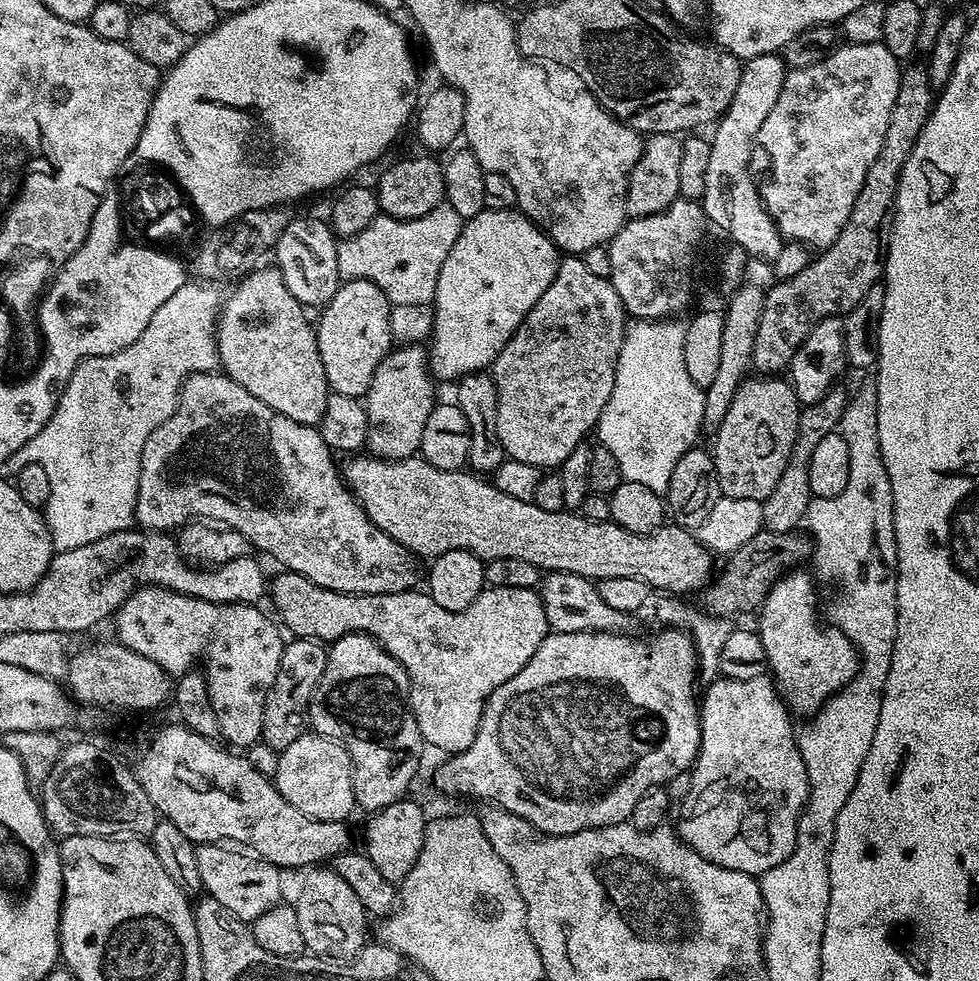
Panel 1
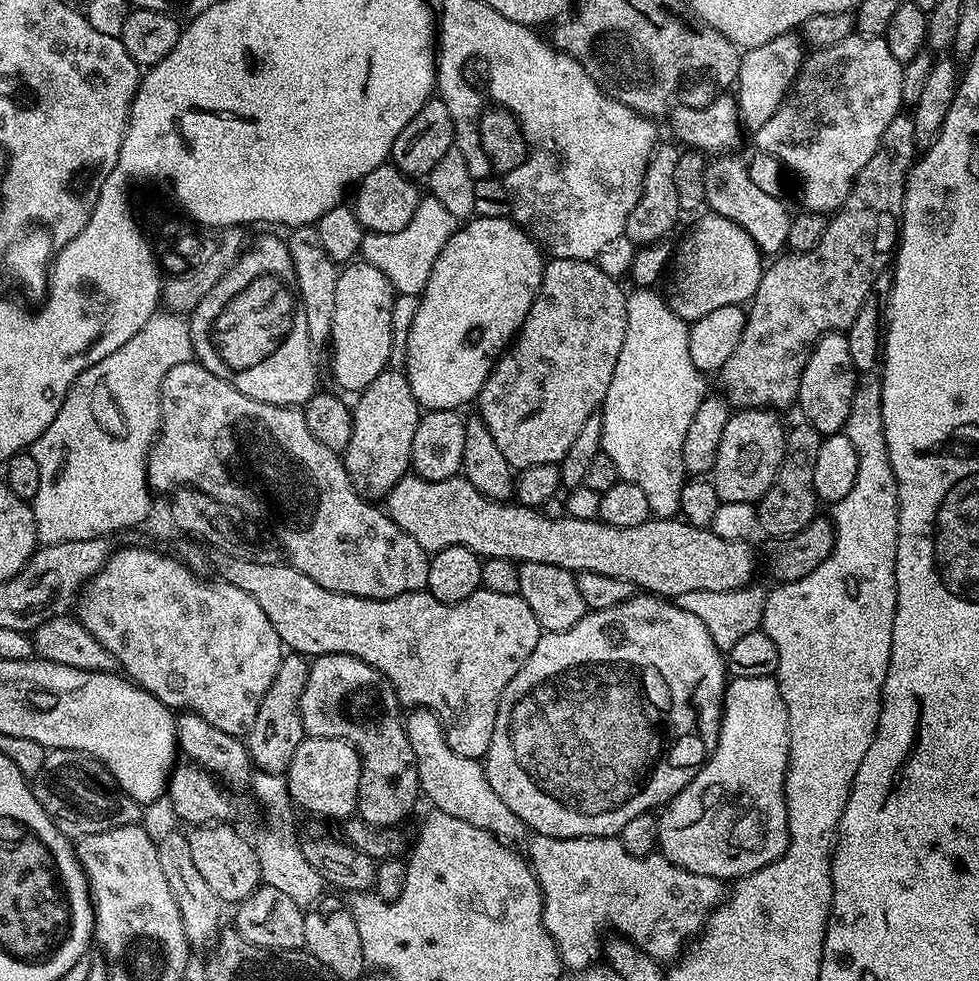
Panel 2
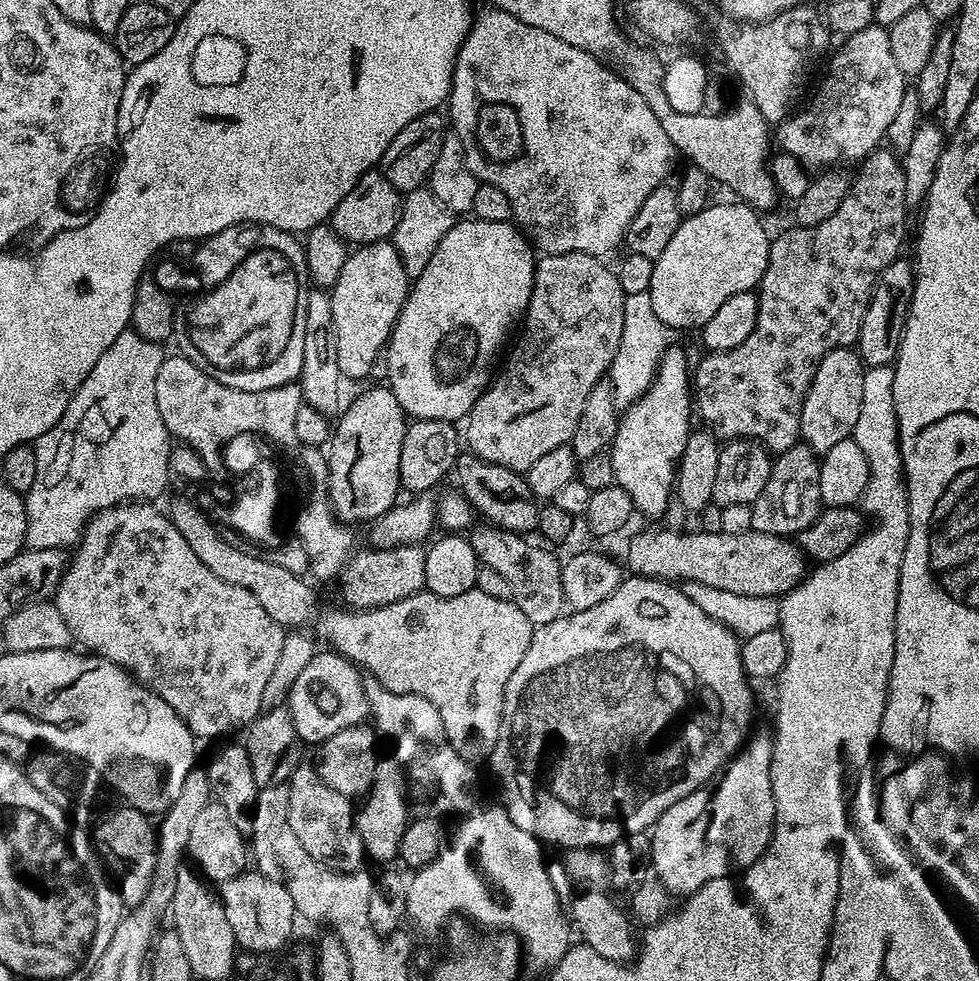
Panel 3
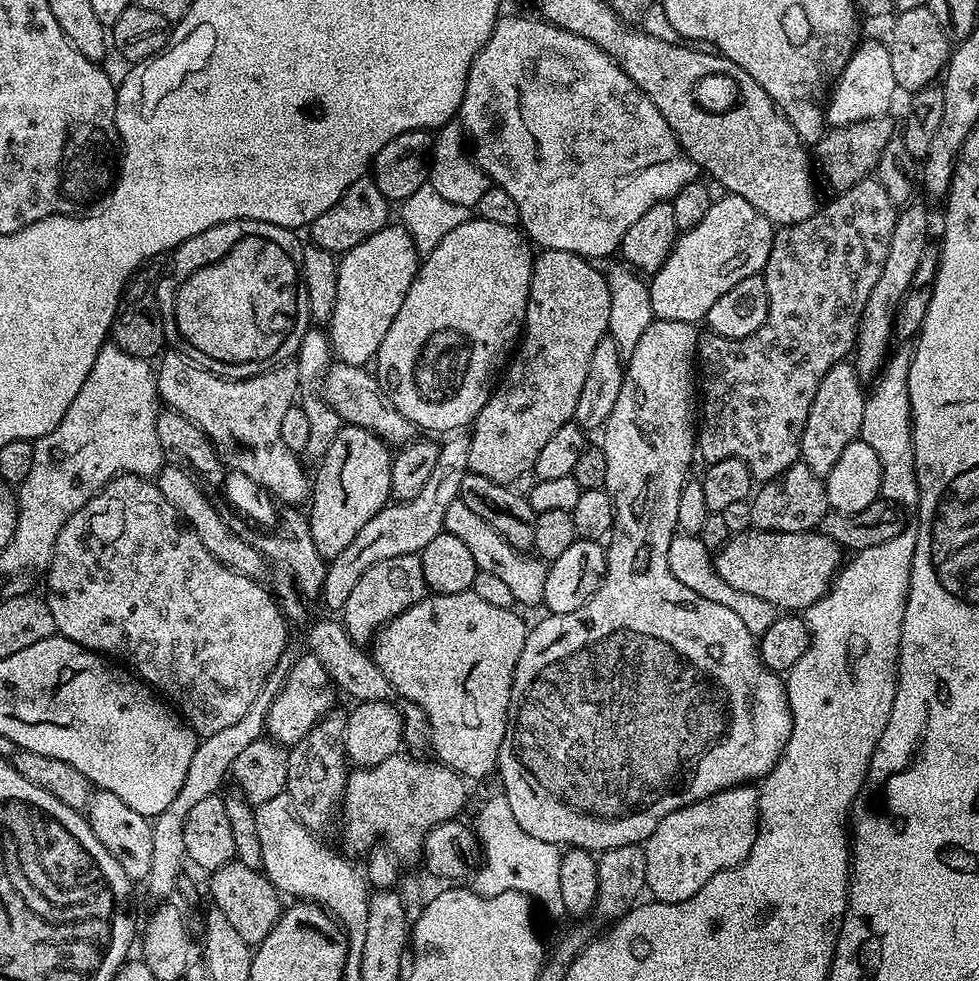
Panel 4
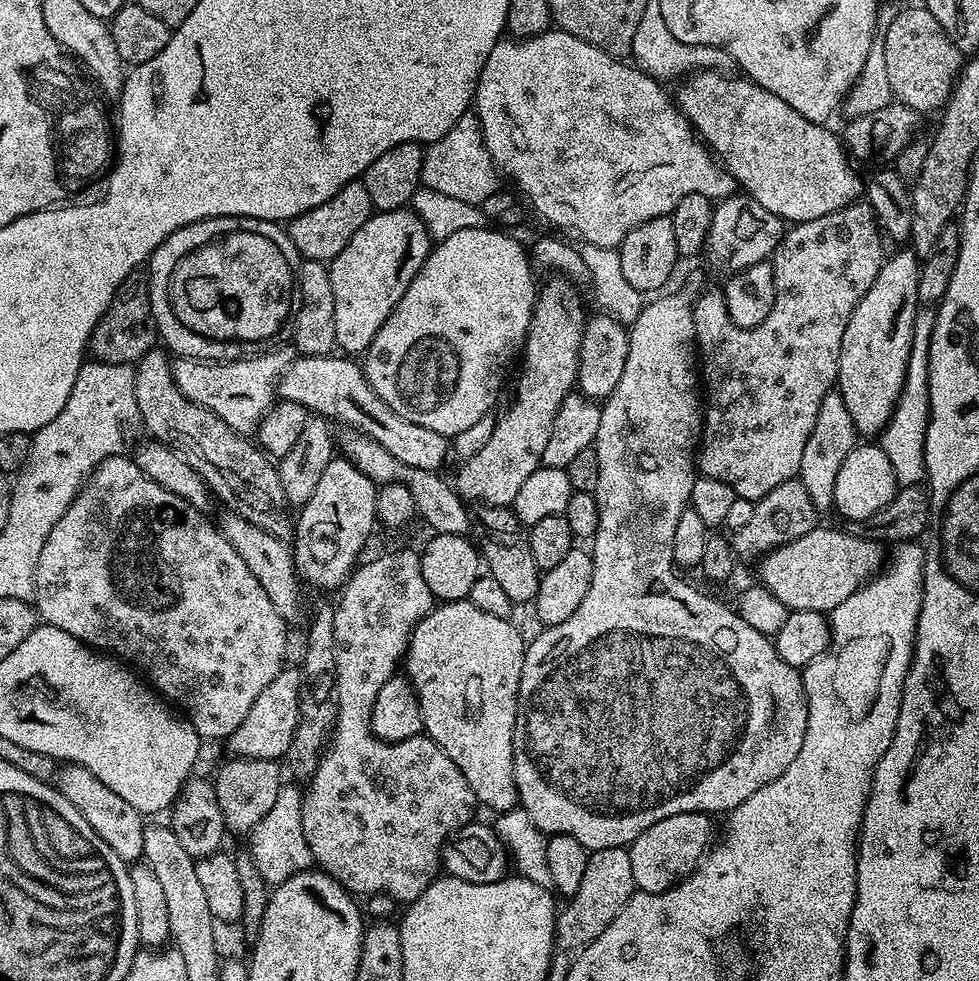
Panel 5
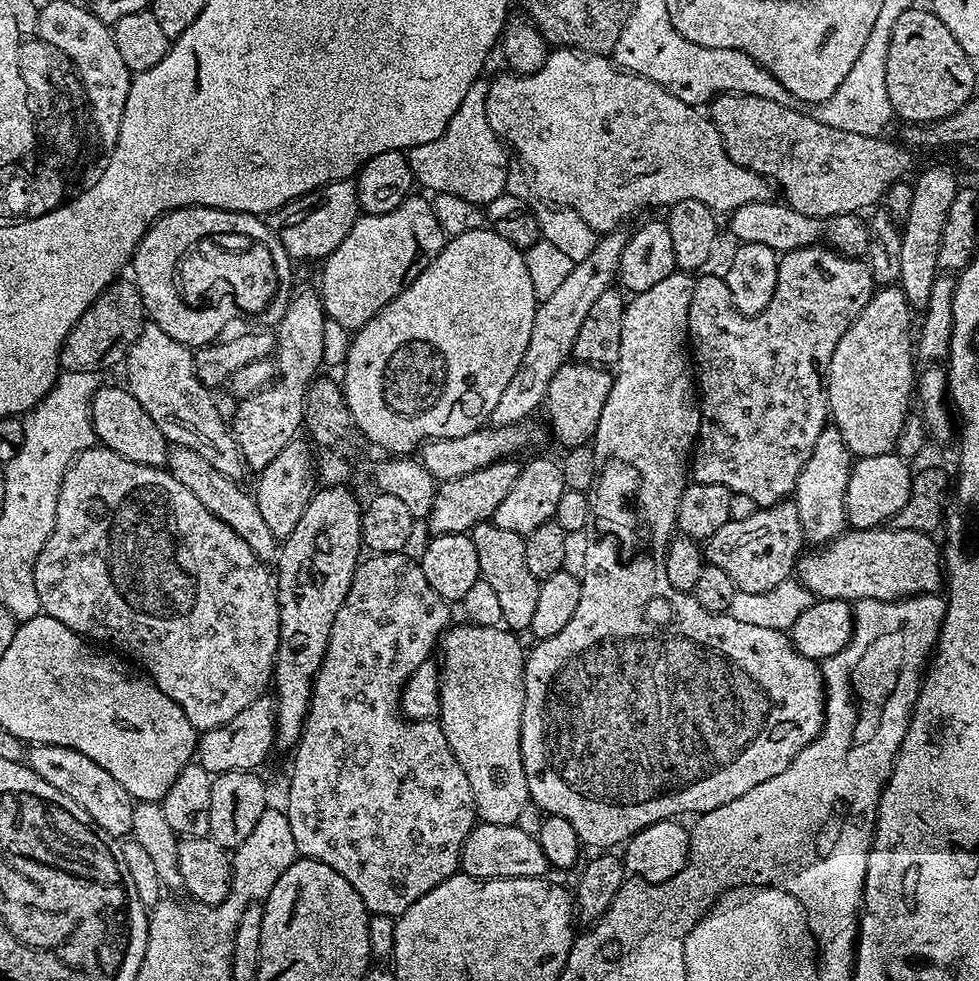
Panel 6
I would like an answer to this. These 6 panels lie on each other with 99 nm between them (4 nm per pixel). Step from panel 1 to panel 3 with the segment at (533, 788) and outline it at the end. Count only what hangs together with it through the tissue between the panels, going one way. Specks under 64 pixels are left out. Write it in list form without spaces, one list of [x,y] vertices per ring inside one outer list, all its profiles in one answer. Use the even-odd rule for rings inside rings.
[[[635,574],[621,579],[614,594],[598,602],[598,606],[582,608],[559,616],[549,624],[539,625],[532,633],[526,654],[522,654],[522,662],[518,662],[518,670],[514,670],[510,682],[506,682],[502,726],[490,757],[492,772],[504,795],[502,805],[513,822],[545,845],[557,844],[560,850],[604,850],[629,833],[647,833],[656,819],[674,806],[674,802],[686,798],[686,794],[694,794],[694,790],[713,779],[749,739],[753,685],[744,667],[744,659],[740,657],[740,646],[737,635],[722,622],[708,617],[686,596],[683,587]]]

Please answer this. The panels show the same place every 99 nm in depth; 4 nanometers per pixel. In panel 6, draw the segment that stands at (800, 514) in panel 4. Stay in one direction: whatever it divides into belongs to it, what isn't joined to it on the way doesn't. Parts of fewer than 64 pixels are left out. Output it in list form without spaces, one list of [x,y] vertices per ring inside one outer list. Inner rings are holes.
[[[786,499],[772,508],[759,509],[750,514],[750,518],[729,518],[708,537],[702,555],[707,563],[724,571],[737,590],[762,594],[772,592],[779,583],[790,579],[805,544],[802,522],[798,522],[798,510],[791,499]]]

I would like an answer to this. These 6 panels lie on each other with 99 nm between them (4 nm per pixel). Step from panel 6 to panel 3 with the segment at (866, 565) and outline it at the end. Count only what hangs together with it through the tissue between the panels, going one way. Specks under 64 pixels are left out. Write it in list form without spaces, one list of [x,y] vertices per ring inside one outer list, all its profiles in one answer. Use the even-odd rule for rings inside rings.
[[[683,530],[671,532],[640,532],[628,544],[629,573],[637,576],[652,576],[656,580],[669,582],[701,583],[714,586],[719,590],[733,591],[742,595],[766,595],[777,598],[784,597],[790,590],[794,590],[806,575],[806,557],[795,539],[786,536],[775,536],[765,532],[743,532],[730,534],[729,532],[705,532],[697,530]]]

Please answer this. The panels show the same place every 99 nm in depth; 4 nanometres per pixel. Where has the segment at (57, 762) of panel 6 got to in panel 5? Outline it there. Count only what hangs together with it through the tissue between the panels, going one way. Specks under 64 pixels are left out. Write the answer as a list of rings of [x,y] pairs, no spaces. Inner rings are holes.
[[[64,764],[59,769],[58,787],[70,806],[74,806],[74,810],[78,810],[78,814],[82,814],[90,826],[94,826],[94,834],[98,834],[98,838],[102,838],[102,842],[106,842],[106,846],[118,854],[118,858],[125,862],[136,862],[143,857],[142,834],[146,820],[142,813],[130,806],[130,802],[126,802],[126,798],[118,798],[118,794],[114,794],[106,782],[101,782],[80,764]]]

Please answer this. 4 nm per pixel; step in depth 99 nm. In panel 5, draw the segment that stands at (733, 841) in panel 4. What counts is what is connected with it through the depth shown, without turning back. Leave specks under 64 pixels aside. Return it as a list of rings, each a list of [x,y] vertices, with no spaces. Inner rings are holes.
[[[683,812],[642,830],[628,848],[635,887],[642,892],[665,892],[682,883],[699,866],[713,843],[712,820],[706,812]]]

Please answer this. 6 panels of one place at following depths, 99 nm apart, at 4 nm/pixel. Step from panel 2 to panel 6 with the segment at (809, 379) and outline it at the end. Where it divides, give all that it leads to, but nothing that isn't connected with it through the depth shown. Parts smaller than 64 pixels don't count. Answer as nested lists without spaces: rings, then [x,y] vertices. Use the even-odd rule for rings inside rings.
[[[835,426],[824,428],[822,434],[818,434],[818,442],[814,445],[814,454],[810,454],[802,474],[798,474],[794,493],[798,522],[802,522],[804,539],[809,545],[823,546],[845,531],[848,519],[846,518],[844,499],[853,463],[852,451],[848,449],[846,442],[842,442],[842,434],[839,430]]]

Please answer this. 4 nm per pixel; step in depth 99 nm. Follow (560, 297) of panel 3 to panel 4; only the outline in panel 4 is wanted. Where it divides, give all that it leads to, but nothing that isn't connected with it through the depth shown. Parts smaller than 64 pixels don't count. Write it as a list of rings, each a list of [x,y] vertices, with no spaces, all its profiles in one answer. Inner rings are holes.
[[[544,250],[533,259],[532,277],[528,287],[528,309],[524,315],[518,347],[503,373],[504,381],[502,376],[486,406],[482,406],[470,425],[469,472],[482,474],[496,484],[511,485],[511,480],[516,480],[527,472],[529,475],[535,469],[538,453],[546,447],[550,438],[554,438],[556,431],[564,424],[573,423],[578,394],[582,394],[582,386],[586,383],[586,370],[590,367],[594,346],[598,346],[598,342],[608,336],[608,277],[596,267],[593,261],[578,254],[570,254],[566,250]]]

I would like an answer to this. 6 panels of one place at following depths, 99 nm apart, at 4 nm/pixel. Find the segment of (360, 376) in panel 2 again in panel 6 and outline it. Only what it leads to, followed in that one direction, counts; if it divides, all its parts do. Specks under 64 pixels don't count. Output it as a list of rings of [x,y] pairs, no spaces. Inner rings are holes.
[[[409,194],[401,204],[394,206],[394,210],[386,214],[357,216],[350,234],[342,238],[338,250],[334,250],[323,261],[324,273],[320,276],[318,291],[327,319],[338,322],[338,326],[349,330],[366,326],[366,322],[370,322],[370,318],[374,318],[374,314],[378,314],[382,306],[390,303],[411,280],[418,278],[420,271],[443,250],[446,237],[432,209],[431,199],[423,200],[416,195]]]

